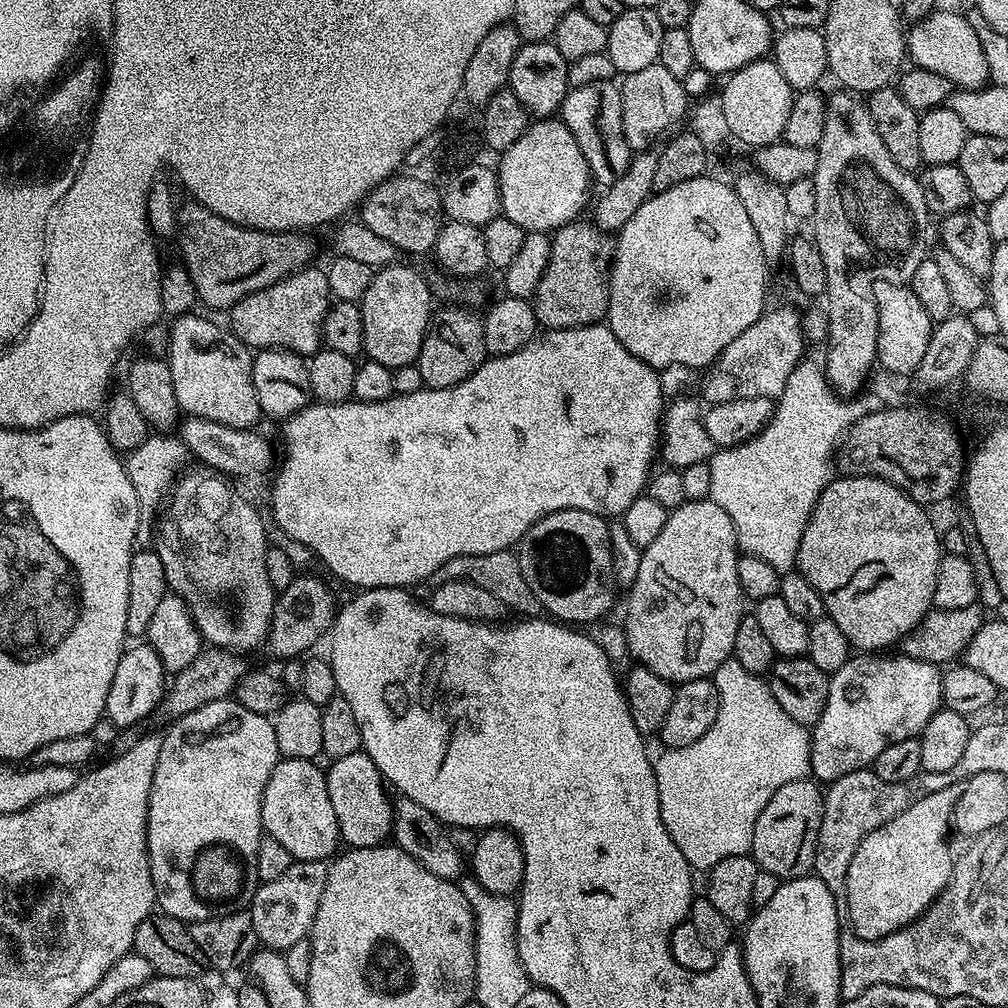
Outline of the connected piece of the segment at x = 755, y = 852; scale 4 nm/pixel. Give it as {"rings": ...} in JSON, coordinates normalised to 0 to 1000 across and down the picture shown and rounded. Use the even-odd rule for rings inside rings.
{"rings":[[[795,772],[774,781],[768,792],[760,796],[760,804],[752,808],[752,815],[748,815],[744,848],[750,854],[751,862],[768,867],[775,875],[801,870],[807,864],[816,803],[817,786],[809,773]]]}

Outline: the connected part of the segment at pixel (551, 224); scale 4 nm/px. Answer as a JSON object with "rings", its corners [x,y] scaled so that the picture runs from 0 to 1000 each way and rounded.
{"rings":[[[536,117],[525,122],[524,128],[505,148],[498,151],[494,174],[496,177],[496,209],[506,220],[525,230],[542,230],[550,232],[569,218],[580,213],[579,205],[583,202],[583,193],[589,188],[587,170],[583,167],[581,153],[569,141],[569,133],[555,117]]]}

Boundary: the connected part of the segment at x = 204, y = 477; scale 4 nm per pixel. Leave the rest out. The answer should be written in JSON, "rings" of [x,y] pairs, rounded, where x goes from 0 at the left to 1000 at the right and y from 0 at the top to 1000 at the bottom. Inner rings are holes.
{"rings":[[[209,466],[198,467],[184,467],[172,479],[166,493],[167,501],[165,496],[163,509],[162,504],[158,509],[153,547],[157,554],[161,554],[161,565],[165,565],[168,584],[187,598],[203,640],[221,643],[231,649],[261,644],[270,624],[270,610],[276,594],[276,585],[270,580],[270,571],[266,567],[268,528],[266,532],[257,506],[244,493],[237,492],[221,471]]]}

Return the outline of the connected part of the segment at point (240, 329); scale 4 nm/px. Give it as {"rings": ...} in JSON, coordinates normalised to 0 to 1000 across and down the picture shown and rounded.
{"rings":[[[307,264],[272,284],[240,296],[228,308],[228,327],[248,347],[282,346],[309,355],[319,345],[320,319],[325,310],[327,291],[325,271],[320,265]]]}

